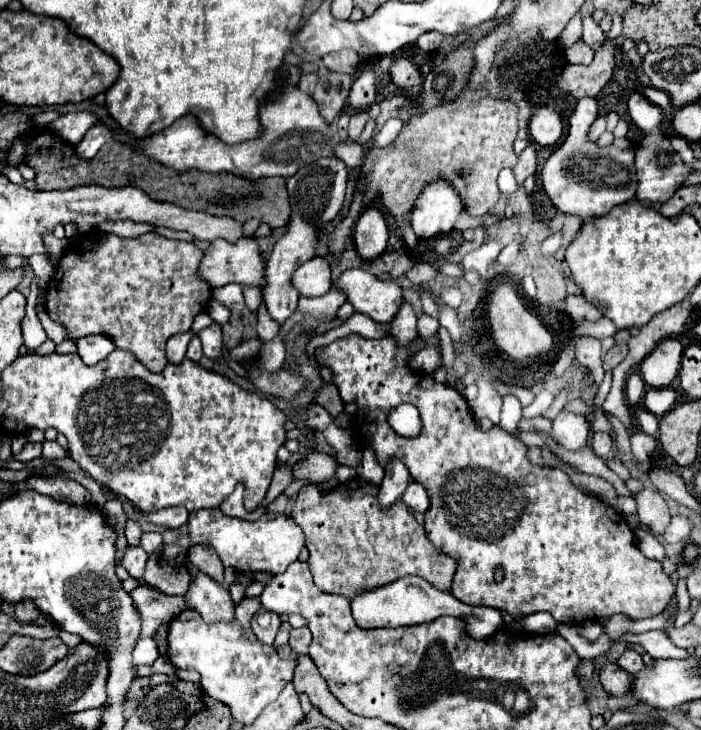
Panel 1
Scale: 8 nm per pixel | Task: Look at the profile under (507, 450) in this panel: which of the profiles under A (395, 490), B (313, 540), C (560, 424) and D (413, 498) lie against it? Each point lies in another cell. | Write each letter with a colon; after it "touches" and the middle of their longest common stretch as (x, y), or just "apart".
A: touches (403, 462)
B: touches (443, 552)
C: apart
D: touches (427, 493)

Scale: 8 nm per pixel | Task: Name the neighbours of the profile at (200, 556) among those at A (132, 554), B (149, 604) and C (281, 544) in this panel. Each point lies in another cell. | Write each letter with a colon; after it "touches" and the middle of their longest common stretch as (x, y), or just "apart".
A: apart
B: apart
C: touches (213, 548)

